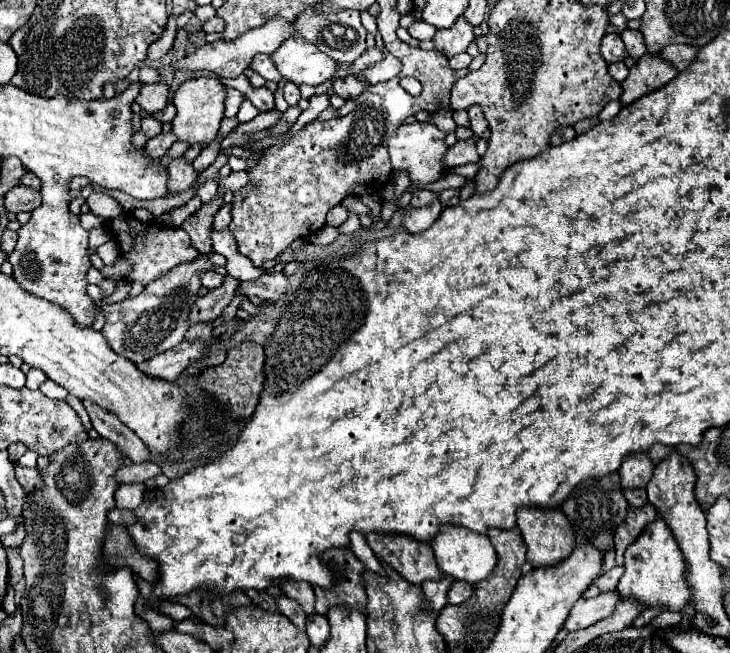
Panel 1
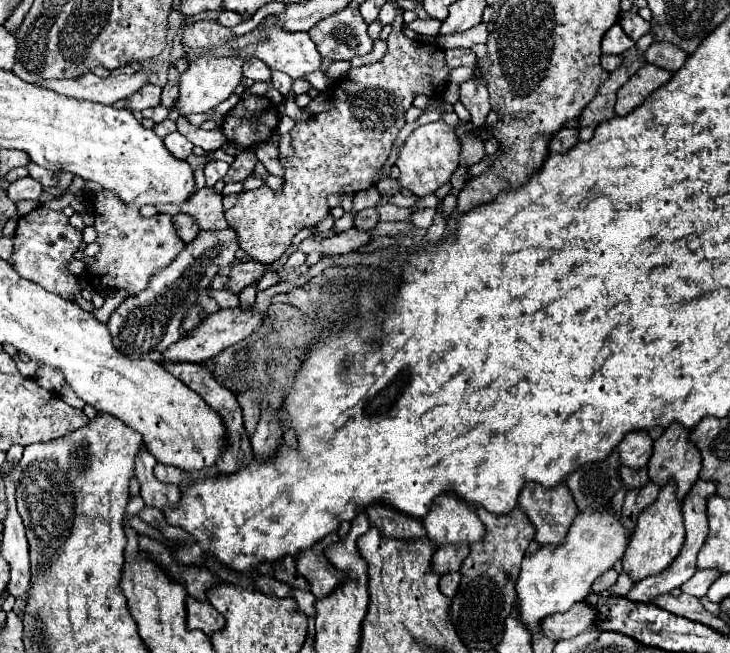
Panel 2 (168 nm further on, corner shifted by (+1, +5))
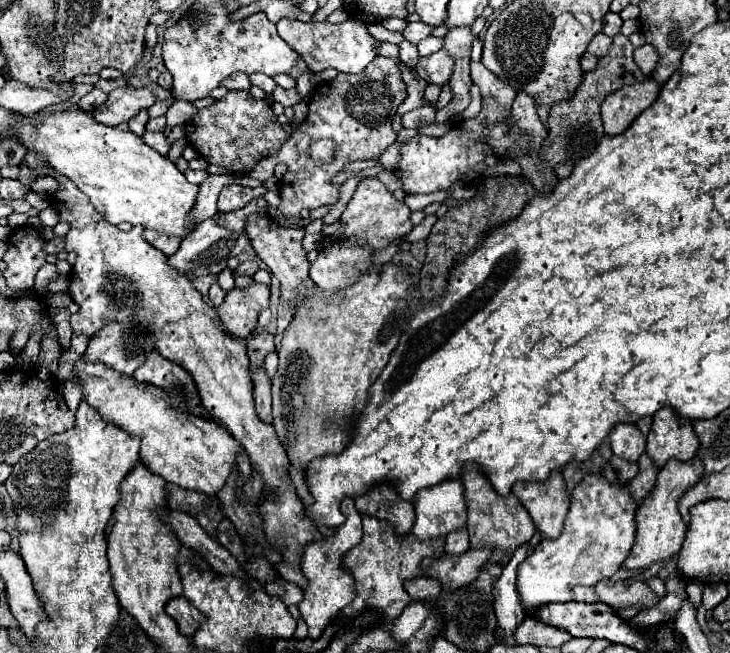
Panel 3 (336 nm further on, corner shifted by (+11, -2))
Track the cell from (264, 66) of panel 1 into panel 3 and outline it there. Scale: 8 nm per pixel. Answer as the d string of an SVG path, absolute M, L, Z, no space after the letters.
M233 74L233 76L229 76L229 80L223 80L223 86L227 90L249 90L251 82L249 82L247 74Z

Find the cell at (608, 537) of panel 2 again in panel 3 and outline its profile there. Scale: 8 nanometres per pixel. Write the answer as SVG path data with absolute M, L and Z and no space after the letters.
M587 476L571 492L571 508L569 508L561 536L555 540L541 540L533 550L533 554L529 554L517 568L517 592L527 616L533 616L533 612L537 612L543 604L571 602L573 588L579 584L595 586L599 580L611 578L631 552L631 546L635 540L635 510L637 506L633 504L633 498L629 496L629 492L625 492L625 486L609 484L601 476Z

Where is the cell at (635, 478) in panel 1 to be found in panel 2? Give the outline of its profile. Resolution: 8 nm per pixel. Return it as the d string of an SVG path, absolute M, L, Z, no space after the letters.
M631 431L623 437L623 441L617 445L621 463L631 469L641 469L647 465L651 451L653 451L653 439L647 435L647 431Z

